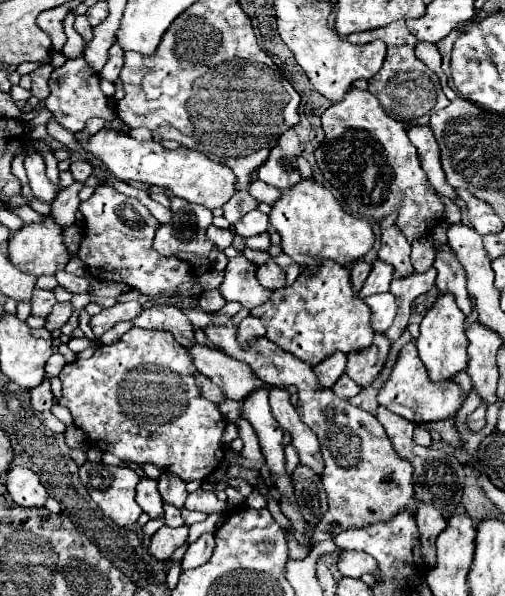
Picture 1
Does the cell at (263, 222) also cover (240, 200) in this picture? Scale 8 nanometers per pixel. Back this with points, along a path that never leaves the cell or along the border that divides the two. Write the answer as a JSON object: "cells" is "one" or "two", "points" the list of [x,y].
{"cells":"two","points":[[232,225],[239,222],[239,220],[243,218],[243,216],[247,212],[257,209]]}

